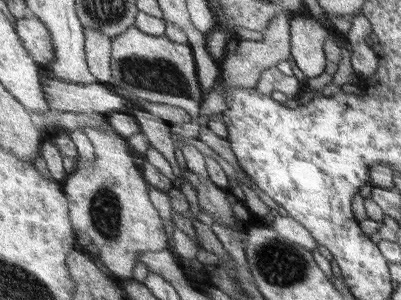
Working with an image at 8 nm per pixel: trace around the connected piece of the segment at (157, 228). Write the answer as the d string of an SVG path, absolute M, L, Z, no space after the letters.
M101 117L103 129L94 127L82 127L82 132L88 136L90 142L94 145L95 155L93 167L86 165L76 165L74 171L64 182L65 193L69 198L69 207L71 210L71 221L76 232L86 232L93 238L93 244L99 249L99 258L103 264L120 278L131 278L134 274L136 260L139 260L139 254L142 251L161 251L170 249L172 241L168 238L168 232L164 228L164 220L160 212L154 208L150 200L148 182L144 179L141 169L136 166L127 142L118 134L118 131L110 124L107 117Z

